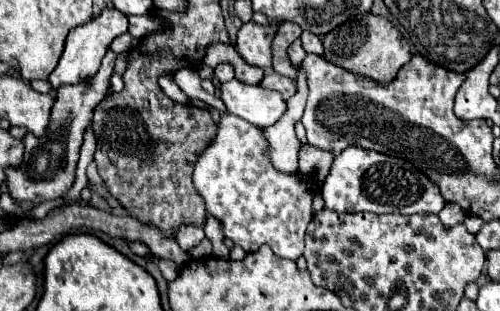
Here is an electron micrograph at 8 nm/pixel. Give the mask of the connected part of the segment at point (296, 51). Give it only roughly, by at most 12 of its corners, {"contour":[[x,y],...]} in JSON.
{"contour":[[300,40],[288,48],[288,58],[294,68],[300,66],[306,52]]}

